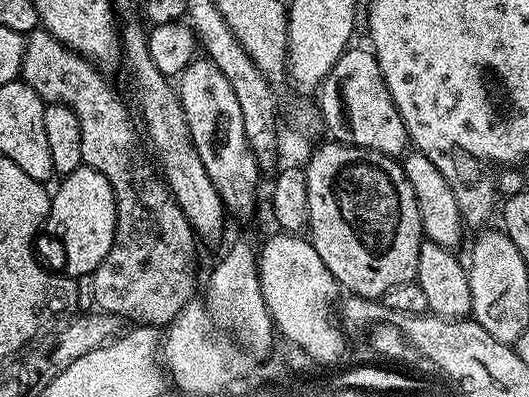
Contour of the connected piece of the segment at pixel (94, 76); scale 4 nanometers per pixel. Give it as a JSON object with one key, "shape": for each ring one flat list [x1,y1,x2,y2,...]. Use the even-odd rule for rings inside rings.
{"shape":[[40,26,26,33,23,61,19,71,23,83,33,86,33,90,37,90,37,94,47,104,64,104,69,106,69,110,73,110,73,114,77,114,77,122,81,122,83,164,97,170,97,174,105,174,109,186,113,186,113,198,117,202,117,226,113,234,113,246,109,246,105,262,101,262,101,266,97,266,97,270,90,275,90,299,95,299,94,307,100,312,108,312,120,318,136,316,139,319,136,321,143,326,166,326,172,324,181,314,181,310,185,310,187,305,196,299,197,234,185,218,181,206,173,198,160,169,153,163,133,112,131,117,126,102,111,89,110,82,98,71,102,72,80,52,74,52,72,48,53,38,53,34,49,34,46,28]]}

